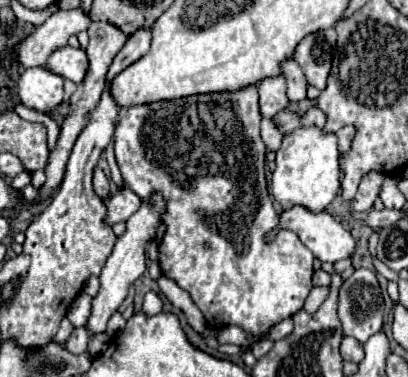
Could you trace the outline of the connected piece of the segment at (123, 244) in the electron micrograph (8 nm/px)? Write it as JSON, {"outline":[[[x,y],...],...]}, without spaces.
{"outline":[[[154,192],[150,196],[150,200],[146,200],[140,206],[140,210],[128,218],[126,232],[122,236],[118,236],[114,250],[108,256],[108,260],[100,272],[100,290],[92,300],[92,314],[90,314],[88,324],[86,324],[86,330],[90,336],[106,332],[106,324],[108,324],[110,316],[118,310],[118,306],[124,302],[130,284],[144,274],[144,270],[146,270],[146,254],[144,254],[146,244],[156,238],[156,232],[158,232],[158,226],[162,224],[164,212],[166,212],[166,200],[164,200],[164,196],[160,196],[160,192]]]}

